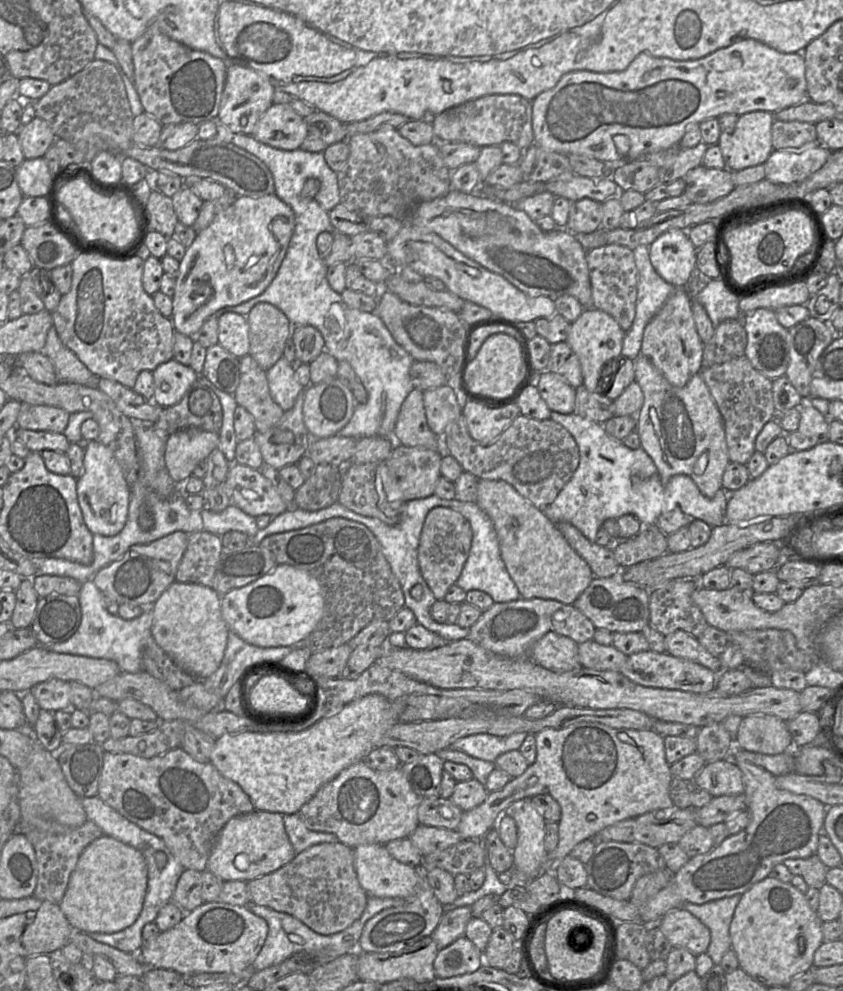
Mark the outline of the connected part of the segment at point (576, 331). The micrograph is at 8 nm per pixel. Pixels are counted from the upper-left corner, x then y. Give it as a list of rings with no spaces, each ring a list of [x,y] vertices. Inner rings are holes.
[[[586,308],[571,323],[566,342],[578,357],[583,375],[583,384],[589,392],[596,392],[605,364],[621,355],[625,331],[617,321],[604,311]]]

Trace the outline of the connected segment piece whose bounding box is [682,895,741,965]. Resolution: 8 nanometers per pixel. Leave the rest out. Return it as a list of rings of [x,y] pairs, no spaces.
[[[734,895],[704,904],[686,903],[682,907],[697,917],[710,930],[710,944],[706,953],[712,959],[714,965],[719,965],[723,955],[731,948],[730,924],[735,912],[735,909],[741,899],[741,895]]]

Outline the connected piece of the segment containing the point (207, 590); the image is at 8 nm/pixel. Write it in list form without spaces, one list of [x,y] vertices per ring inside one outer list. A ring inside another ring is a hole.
[[[174,581],[153,604],[151,634],[184,672],[204,681],[220,666],[229,628],[221,613],[221,596],[213,588]]]

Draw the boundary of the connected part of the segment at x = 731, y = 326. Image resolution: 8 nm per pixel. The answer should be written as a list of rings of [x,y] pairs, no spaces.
[[[742,315],[739,319],[721,322],[711,340],[704,344],[702,369],[745,355],[746,345],[747,333]]]

